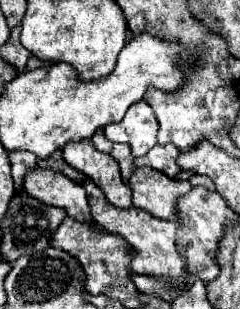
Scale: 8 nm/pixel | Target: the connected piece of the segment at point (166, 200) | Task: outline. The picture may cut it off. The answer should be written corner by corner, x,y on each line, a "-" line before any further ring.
103,130
95,132
93,142
95,142
97,150
111,154
117,160
117,164
121,166
121,176
123,176
125,184
129,182
129,188
133,190
133,206
135,208
141,208
141,210
149,212
151,216
155,216
159,220
173,220
173,222
179,220
177,202
179,202
179,198
183,198
191,190
191,184
187,180
173,180
173,178
169,178
163,172
157,172
153,168
137,168
133,164
135,158
133,158
133,154
129,150
129,144
111,144
109,140
105,140

